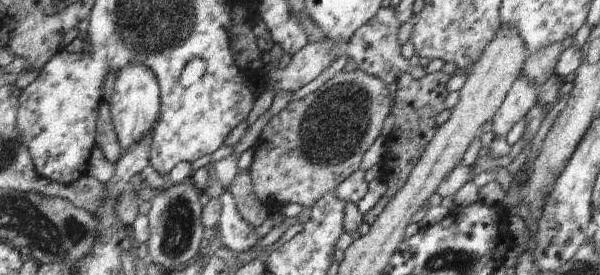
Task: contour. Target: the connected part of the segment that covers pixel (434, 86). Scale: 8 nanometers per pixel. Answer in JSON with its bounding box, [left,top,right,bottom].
[363,70,451,225]

